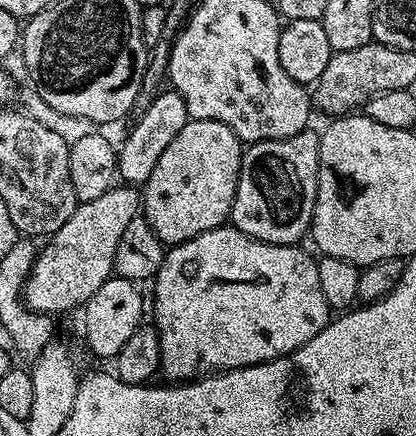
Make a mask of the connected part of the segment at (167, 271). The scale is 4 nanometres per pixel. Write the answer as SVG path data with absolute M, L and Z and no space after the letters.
M233 226L214 228L208 232L197 234L192 240L183 244L176 244L166 249L163 261L159 267L159 273L153 277L155 284L155 321L153 327L159 334L161 344L161 358L159 367L162 375L171 382L190 382L196 378L210 376L217 372L229 372L232 368L244 368L254 364L268 364L282 356L288 356L290 352L296 352L305 342L317 338L321 330L330 324L333 319L333 309L325 302L325 294L321 294L321 282L317 278L317 260L313 255L302 252L302 247L293 244L266 244L260 240L254 240L252 236L238 232Z

